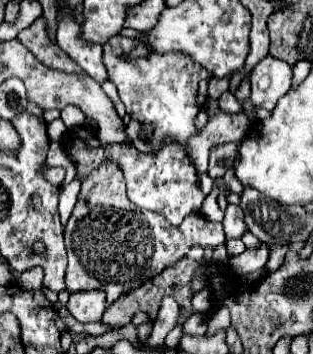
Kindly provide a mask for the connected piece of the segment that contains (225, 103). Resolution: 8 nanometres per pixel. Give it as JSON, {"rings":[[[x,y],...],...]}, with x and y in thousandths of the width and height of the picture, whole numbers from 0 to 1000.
{"rings":[[[719,257],[719,263],[700,274],[700,302],[706,302],[706,314],[719,314],[719,319],[764,319],[764,314],[770,314],[764,291],[751,285],[744,263],[732,263],[732,257]]]}

